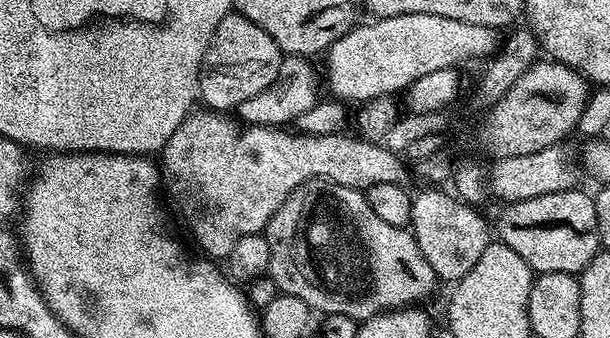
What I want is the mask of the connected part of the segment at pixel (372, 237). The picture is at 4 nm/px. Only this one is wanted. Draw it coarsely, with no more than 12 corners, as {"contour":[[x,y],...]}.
{"contour":[[313,179],[266,228],[313,312],[412,309],[438,284],[411,230]]}

